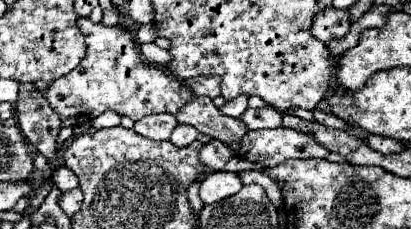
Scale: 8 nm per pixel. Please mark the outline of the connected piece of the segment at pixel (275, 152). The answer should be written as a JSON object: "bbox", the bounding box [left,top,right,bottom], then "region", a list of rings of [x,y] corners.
{"bbox":[239,127,329,167],"region":[[[285,127],[247,131],[241,139],[241,149],[239,149],[239,157],[247,159],[247,161],[263,163],[265,167],[277,167],[279,163],[293,159],[293,157],[321,157],[321,159],[325,159],[327,155],[329,155],[329,151],[323,145],[319,145],[313,135],[299,133],[295,129],[285,129]]]}

